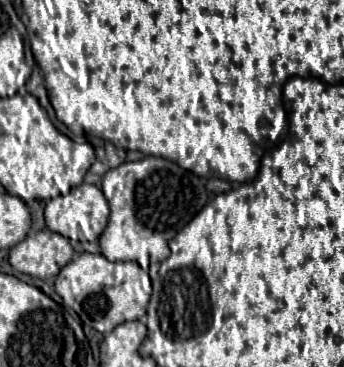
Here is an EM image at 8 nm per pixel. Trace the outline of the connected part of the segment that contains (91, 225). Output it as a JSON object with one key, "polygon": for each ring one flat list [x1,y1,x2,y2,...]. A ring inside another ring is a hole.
{"polygon":[[80,184,78,188,72,188,70,194,50,200,44,210,46,224,52,232,58,232,70,240,80,242,96,242,108,224,108,214,110,214,108,202,102,190,96,188,94,184]]}

